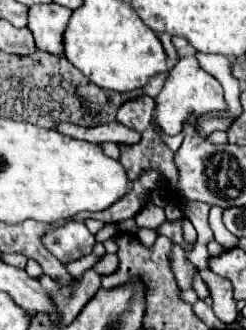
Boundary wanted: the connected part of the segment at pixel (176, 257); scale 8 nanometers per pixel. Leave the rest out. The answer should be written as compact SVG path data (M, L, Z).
M174 246L170 252L170 270L176 276L176 284L182 290L190 290L194 264L186 260L186 252L180 246Z

